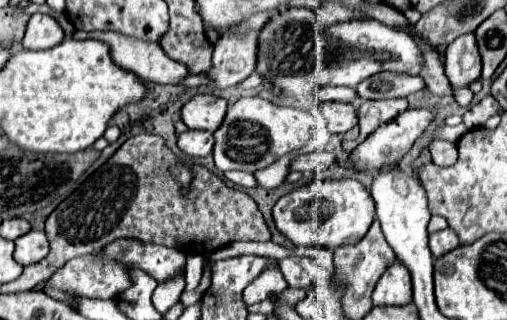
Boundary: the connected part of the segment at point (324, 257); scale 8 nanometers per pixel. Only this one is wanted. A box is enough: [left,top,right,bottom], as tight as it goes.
[316,247,334,273]

